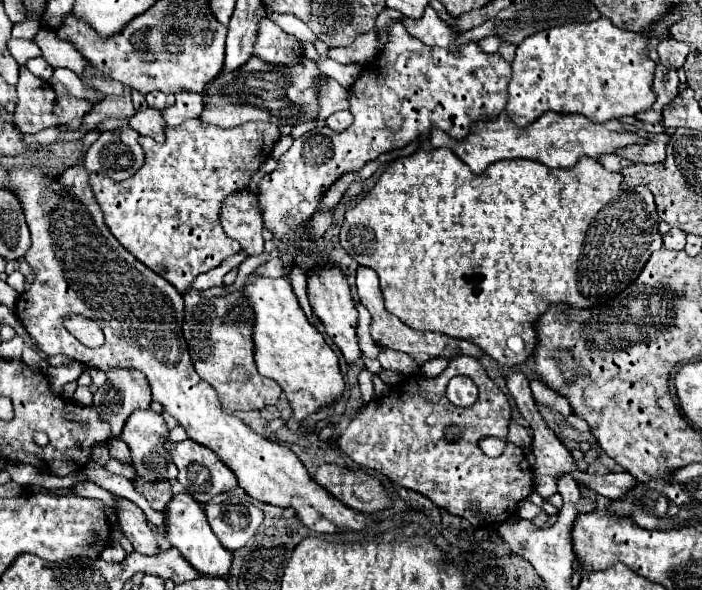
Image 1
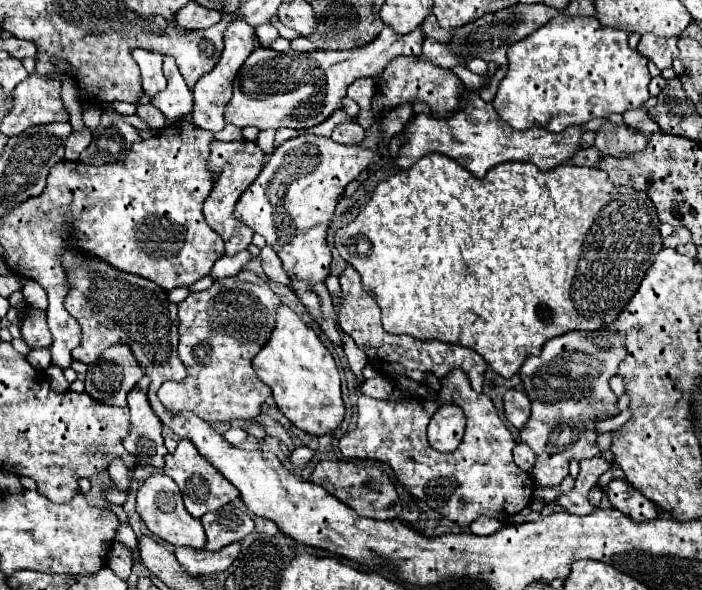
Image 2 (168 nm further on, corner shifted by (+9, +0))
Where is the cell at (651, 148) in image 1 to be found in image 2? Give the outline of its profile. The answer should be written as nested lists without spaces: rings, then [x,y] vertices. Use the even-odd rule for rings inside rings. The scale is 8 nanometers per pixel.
[[[606,121],[598,131],[596,131],[596,149],[600,153],[608,153],[608,155],[622,155],[622,153],[636,153],[640,149],[644,149],[646,145],[646,137],[642,133],[632,131],[626,125],[614,125],[610,121]]]

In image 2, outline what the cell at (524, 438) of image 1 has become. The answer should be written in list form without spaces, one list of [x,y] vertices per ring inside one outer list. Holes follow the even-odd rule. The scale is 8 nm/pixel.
[[[518,443],[516,449],[514,449],[514,463],[516,463],[520,469],[524,469],[526,473],[530,473],[532,467],[534,467],[534,463],[536,463],[536,457],[534,457],[534,453],[532,453],[532,449],[530,449],[528,445]]]

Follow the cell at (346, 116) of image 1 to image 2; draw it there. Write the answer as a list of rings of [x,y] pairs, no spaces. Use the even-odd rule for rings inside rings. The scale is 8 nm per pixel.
[[[352,121],[352,123],[338,125],[332,133],[332,139],[342,145],[360,145],[366,139],[366,135],[364,135],[364,129],[356,121]]]

